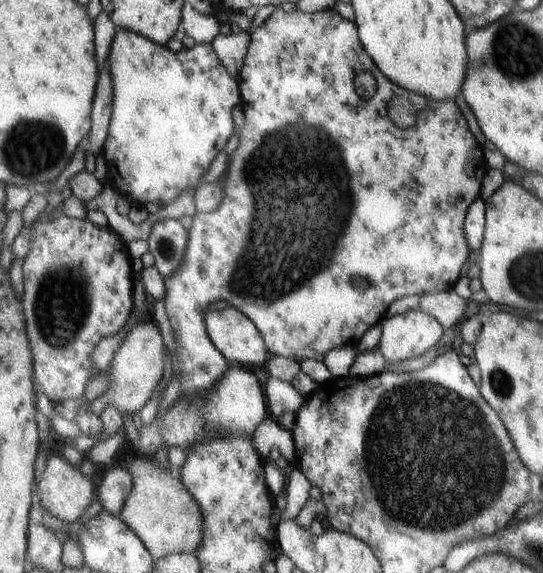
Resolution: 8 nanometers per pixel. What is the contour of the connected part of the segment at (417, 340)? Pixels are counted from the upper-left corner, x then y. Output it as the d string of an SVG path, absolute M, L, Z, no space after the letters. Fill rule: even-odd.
M419 310L386 317L383 323L384 338L380 348L394 365L437 348L446 328L439 319Z

